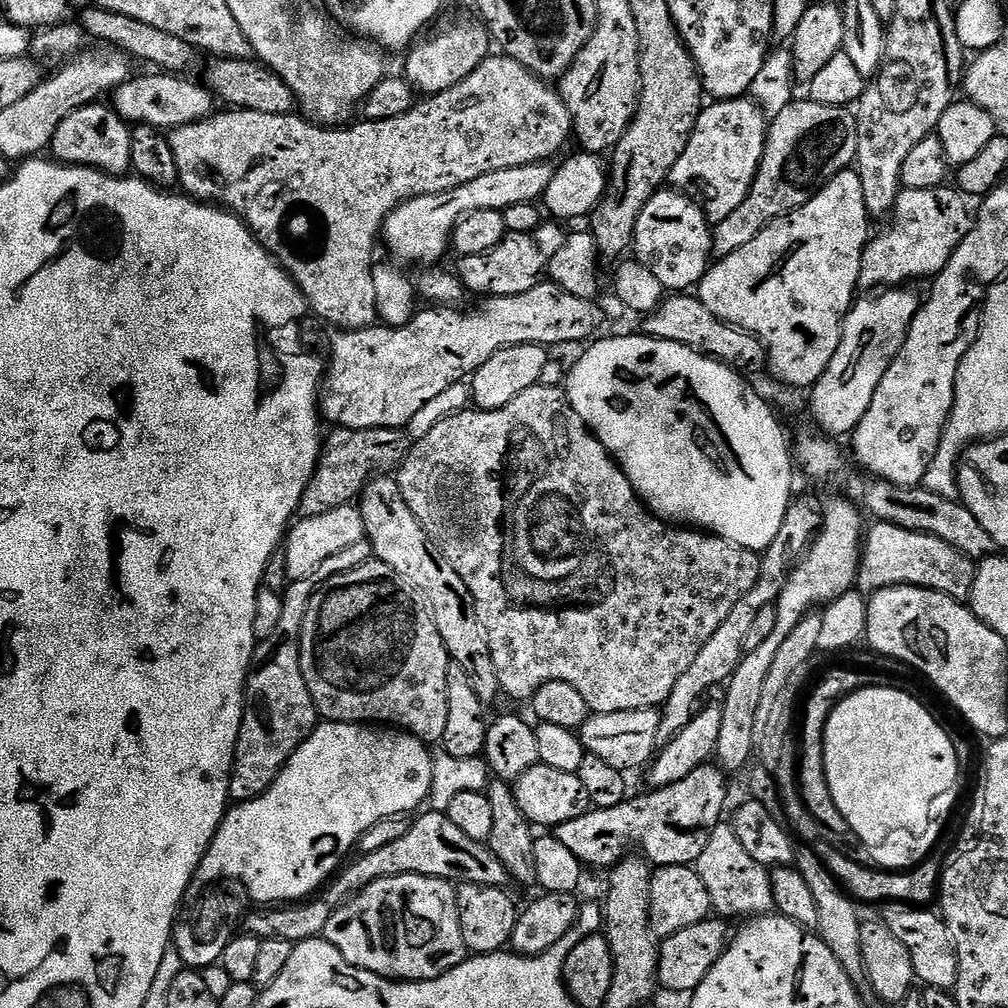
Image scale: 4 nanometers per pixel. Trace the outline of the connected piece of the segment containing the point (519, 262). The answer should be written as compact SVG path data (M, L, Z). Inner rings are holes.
M544 222L535 234L509 232L502 238L502 242L498 242L498 246L494 246L494 250L477 256L459 257L455 261L457 263L456 268L454 267L455 275L459 276L469 293L477 292L480 298L522 294L541 283L554 254L562 250L566 232L559 227L563 228L556 222Z

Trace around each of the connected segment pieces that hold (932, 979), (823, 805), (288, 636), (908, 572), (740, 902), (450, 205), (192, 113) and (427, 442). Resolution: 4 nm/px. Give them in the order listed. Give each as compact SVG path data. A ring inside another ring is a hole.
M896 902L882 913L885 924L894 930L898 942L910 950L910 958L914 962L917 981L932 990L955 989L958 978L958 958L956 947L952 941L950 930L944 925L943 916L924 906L909 906L904 902Z
M832 668L817 682L816 689L809 694L808 701L804 704L804 717L799 717L798 720L798 800L804 803L801 804L803 811L807 812L819 827L821 824L825 828L825 830L823 829L825 833L833 832L836 836L845 835L847 837L850 832L846 818L842 818L842 810L838 810L838 806L834 806L834 794L830 794L830 782L826 782L826 762L824 761L826 722L840 701L859 688L870 688L873 687L873 684L874 680L872 680L871 674L864 668Z
M365 539L331 558L326 558L326 562L322 562L322 566L314 570L314 574L306 574L306 578L293 580L284 589L282 618L278 618L274 634L257 643L254 657L256 669L249 675L244 689L244 717L236 743L236 757L228 791L233 801L253 800L270 790L274 778L278 778L294 750L298 750L301 742L315 730L318 713L314 698L306 686L306 678L302 678L300 661L300 639L302 626L306 622L306 610L310 610L310 602L316 591L330 578L368 563L373 556L372 545Z
M879 521L867 529L862 541L857 587L865 594L890 585L918 585L946 594L961 602L967 601L973 590L976 577L975 561L962 555L949 543L924 532L906 530L893 524Z
M721 822L711 832L710 842L696 859L694 869L704 882L712 910L722 918L755 918L775 911L772 879L769 871L750 857L731 823Z
M548 162L510 166L510 170L494 170L494 174L482 174L482 178L474 178L474 182L466 182L449 192L419 196L404 204L397 204L393 207L392 213L384 219L383 243L384 240L388 243L393 256L391 259L401 260L396 261L401 265L439 265L436 263L443 258L444 251L446 253L449 251L456 223L464 219L468 213L487 208L503 210L515 204L535 205L550 186L550 178L554 178L555 173L556 168Z
M180 74L133 75L110 96L110 107L130 126L145 124L151 128L171 130L193 124L213 115L214 97L201 83L191 84Z
M542 383L535 384L530 390L522 390L522 394L518 394L518 398L514 398L514 402L510 402L498 410L490 410L489 412L465 410L438 422L438 426L434 426L434 430L430 430L430 434L426 434L426 438L415 441L409 447L408 456L404 459L404 463L400 465L394 478L400 483L402 498L406 502L406 506L410 506L410 510L416 515L428 537L435 542L438 550L450 562L450 566L454 567L458 576L462 578L462 582L465 582L468 594L474 598L478 622L484 628L484 637L488 640L490 654L494 658L494 670L498 670L500 691L505 697L513 696L516 700L531 701L532 695L543 684L551 680L557 680L558 682L570 682L570 686L574 686L574 690L578 690L578 694L582 694L582 698L586 698L588 709L596 714L614 714L615 712L642 710L643 708L659 709L670 698L670 690L674 690L678 678L682 678L682 674L686 674L686 670L690 670L690 666L694 666L695 656L702 651L702 646L706 646L706 642L714 635L714 630L718 630L718 626L722 626L722 622L730 615L730 610L734 610L734 605L742 599L742 594L754 590L754 582L758 582L760 577L761 553L752 552L748 548L743 548L734 542L723 540L720 536L713 536L703 530L689 530L684 526L669 526L660 517L652 515L645 508L643 500L636 495L623 468L613 460L612 453L604 449L602 442L598 442L598 438L584 425L582 418L578 418L578 414L574 410L574 406L568 401L563 387L551 388Z

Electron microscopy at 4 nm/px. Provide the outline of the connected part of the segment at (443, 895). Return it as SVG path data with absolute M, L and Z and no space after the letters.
M395 876L382 878L354 899L343 904L326 922L323 939L328 940L350 962L350 966L382 976L385 980L415 982L433 980L458 966L466 958L456 888L449 881L433 876Z

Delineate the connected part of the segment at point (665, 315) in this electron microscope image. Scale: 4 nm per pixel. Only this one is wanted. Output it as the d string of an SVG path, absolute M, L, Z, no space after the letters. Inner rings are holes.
M672 294L652 312L643 317L643 335L653 336L666 342L682 342L711 360L721 360L727 368L761 368L766 364L766 345L753 332L736 328L725 320L719 320L696 294Z

